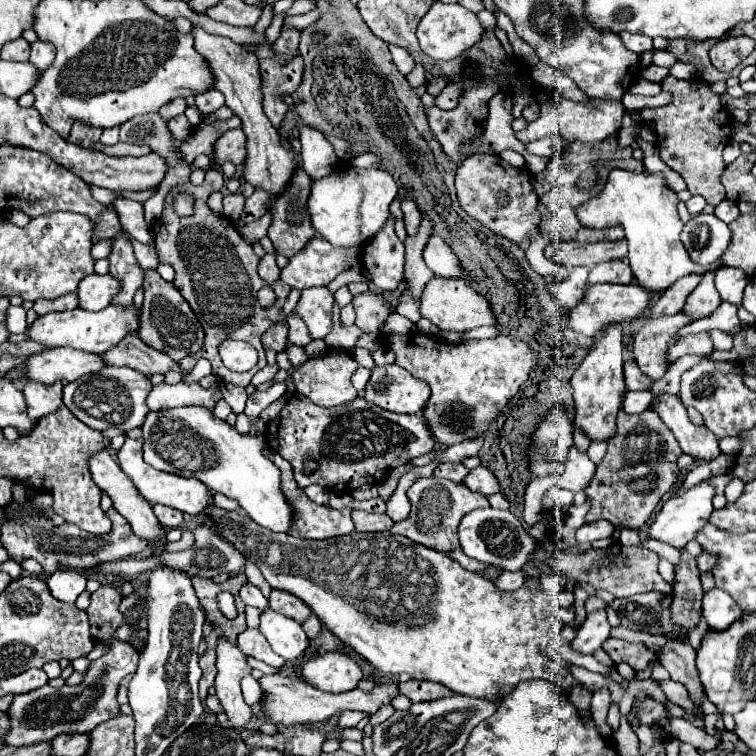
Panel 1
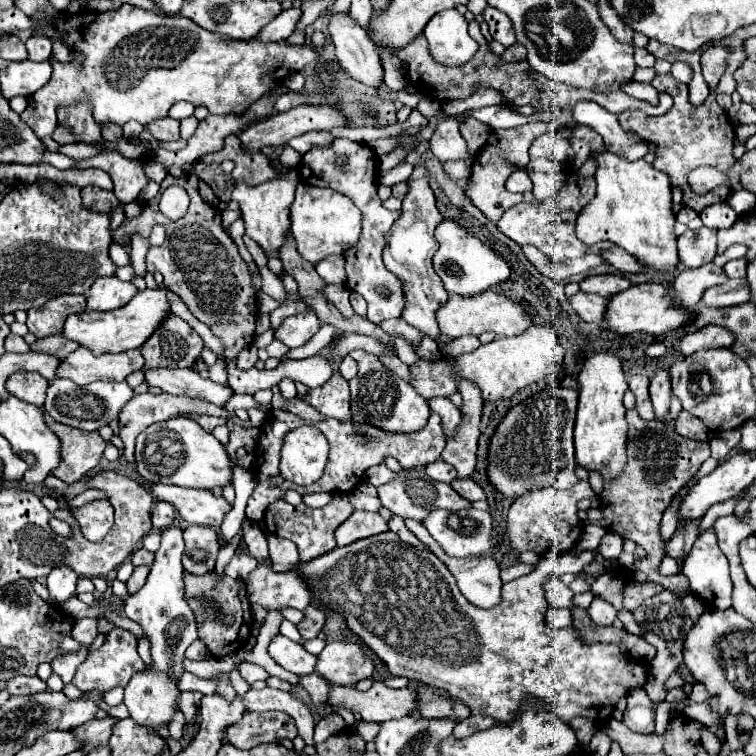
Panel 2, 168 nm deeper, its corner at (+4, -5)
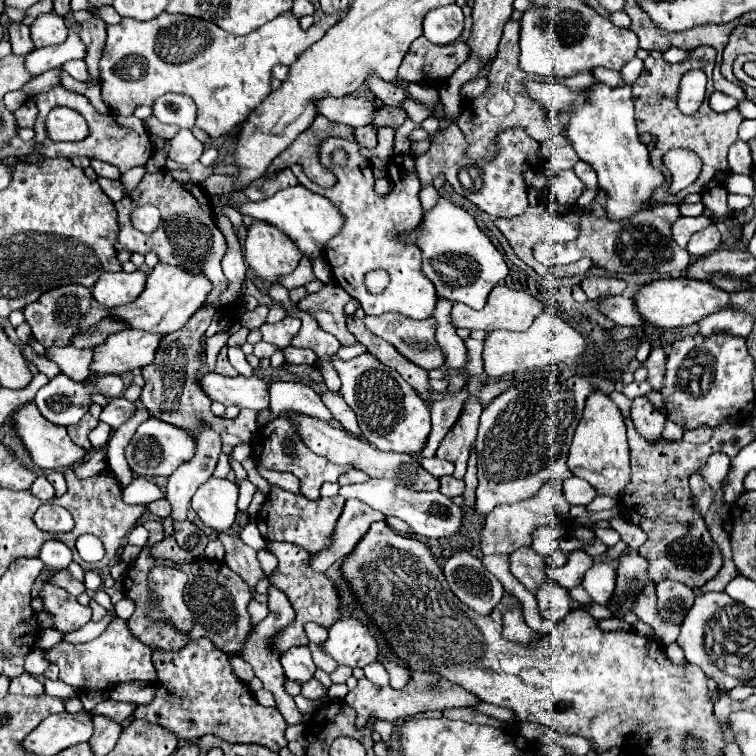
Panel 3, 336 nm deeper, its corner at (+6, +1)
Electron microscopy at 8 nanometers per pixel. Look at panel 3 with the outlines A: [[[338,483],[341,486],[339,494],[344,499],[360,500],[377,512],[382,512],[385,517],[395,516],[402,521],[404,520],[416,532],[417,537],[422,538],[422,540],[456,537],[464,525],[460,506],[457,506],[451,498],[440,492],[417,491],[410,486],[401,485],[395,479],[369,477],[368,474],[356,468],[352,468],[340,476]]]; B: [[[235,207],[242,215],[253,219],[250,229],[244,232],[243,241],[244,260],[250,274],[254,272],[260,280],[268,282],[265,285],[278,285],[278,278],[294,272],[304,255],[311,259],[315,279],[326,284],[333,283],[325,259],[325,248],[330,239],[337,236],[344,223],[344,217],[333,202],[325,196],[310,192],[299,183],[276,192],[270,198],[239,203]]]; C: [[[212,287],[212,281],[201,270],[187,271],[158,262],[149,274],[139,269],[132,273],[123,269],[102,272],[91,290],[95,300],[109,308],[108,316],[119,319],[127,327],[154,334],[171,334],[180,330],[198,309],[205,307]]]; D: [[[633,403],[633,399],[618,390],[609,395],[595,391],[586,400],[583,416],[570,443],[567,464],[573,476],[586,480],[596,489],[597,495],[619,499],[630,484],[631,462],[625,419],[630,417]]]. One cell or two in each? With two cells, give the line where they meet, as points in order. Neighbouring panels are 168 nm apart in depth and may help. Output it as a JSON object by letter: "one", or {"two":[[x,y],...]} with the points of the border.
{"A":{"two":[[370,479],[361,483],[356,482],[341,486]]},"B":{"two":[[253,219],[265,221],[279,229],[302,254]]},"C":{"two":[[148,274],[145,279],[145,285],[137,298],[109,309]]},"D":{"two":[[608,395],[617,407],[625,418]]}}

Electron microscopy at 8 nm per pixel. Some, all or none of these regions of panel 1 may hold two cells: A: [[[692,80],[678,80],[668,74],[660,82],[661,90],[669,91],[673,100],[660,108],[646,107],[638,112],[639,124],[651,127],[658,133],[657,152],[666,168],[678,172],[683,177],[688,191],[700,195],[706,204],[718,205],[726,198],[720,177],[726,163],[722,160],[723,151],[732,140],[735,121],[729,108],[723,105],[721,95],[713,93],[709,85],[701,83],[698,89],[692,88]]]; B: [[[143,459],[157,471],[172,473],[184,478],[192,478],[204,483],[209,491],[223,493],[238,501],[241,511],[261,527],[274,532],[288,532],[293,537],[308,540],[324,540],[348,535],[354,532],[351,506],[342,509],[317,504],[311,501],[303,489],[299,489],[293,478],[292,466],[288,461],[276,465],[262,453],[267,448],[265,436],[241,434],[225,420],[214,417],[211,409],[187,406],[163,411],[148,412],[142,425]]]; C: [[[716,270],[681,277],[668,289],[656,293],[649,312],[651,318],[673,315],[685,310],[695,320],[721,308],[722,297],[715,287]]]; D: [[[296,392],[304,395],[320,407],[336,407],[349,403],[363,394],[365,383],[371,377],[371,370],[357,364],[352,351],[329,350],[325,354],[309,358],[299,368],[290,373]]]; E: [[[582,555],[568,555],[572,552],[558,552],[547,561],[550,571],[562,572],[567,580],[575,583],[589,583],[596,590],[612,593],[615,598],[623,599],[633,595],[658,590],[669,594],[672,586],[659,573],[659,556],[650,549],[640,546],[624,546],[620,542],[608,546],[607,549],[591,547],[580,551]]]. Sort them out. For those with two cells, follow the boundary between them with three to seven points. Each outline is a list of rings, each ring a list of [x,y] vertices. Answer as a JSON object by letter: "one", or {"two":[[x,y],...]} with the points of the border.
{"A":"one","B":{"two":[[278,467],[279,489],[291,508],[291,522],[287,531]]},"C":{"two":[[702,274],[698,284],[686,297],[683,309]]},"D":{"two":[[357,364],[350,377],[350,381],[359,395]]},"E":"one"}

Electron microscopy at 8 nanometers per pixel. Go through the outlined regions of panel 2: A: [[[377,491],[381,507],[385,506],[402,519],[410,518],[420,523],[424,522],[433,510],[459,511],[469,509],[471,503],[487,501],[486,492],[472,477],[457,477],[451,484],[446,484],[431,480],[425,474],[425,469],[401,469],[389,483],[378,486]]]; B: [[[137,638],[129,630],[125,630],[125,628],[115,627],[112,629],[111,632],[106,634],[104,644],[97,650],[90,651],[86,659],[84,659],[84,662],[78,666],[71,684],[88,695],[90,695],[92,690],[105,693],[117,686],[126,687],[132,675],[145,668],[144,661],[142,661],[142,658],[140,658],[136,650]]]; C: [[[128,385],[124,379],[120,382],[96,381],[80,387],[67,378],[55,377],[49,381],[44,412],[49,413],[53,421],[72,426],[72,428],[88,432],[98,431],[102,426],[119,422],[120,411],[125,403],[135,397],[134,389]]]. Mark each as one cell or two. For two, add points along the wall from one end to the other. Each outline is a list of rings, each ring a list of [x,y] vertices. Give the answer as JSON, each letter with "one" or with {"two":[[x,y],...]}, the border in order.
{"A":{"two":[[449,486],[460,495],[471,502]]},"B":"one","C":"one"}

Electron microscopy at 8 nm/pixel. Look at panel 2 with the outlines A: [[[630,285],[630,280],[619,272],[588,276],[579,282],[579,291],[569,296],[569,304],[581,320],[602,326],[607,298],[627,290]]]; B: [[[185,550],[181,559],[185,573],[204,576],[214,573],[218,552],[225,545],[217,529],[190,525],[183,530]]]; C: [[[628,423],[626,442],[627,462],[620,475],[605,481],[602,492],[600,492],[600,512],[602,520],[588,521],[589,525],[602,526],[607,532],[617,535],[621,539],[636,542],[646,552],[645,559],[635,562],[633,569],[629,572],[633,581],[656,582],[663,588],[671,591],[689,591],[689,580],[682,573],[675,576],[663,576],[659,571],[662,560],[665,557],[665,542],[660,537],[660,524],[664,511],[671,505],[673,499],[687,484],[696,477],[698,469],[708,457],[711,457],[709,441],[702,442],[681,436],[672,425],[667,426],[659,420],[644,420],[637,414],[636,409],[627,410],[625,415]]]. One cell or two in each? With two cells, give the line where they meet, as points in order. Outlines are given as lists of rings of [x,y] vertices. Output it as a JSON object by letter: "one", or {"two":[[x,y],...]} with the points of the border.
{"A":{"two":[[579,290],[597,293],[606,298]]},"B":"one","C":"one"}

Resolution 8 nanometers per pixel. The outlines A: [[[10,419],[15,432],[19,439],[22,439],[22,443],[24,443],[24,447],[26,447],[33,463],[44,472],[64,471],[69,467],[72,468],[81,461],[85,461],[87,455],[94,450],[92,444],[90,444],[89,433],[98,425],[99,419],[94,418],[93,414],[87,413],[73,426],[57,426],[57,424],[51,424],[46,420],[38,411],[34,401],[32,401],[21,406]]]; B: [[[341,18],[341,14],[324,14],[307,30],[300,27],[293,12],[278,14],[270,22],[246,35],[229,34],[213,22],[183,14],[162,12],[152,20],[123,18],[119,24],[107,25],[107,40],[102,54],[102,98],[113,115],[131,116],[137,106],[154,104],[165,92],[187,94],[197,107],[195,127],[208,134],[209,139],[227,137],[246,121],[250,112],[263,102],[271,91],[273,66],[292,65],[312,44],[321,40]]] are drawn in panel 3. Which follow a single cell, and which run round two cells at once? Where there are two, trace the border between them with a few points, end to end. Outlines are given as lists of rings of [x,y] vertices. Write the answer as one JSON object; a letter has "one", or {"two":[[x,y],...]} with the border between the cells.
{"A":{"two":[[67,427],[67,435],[88,453]]},"B":"one"}

